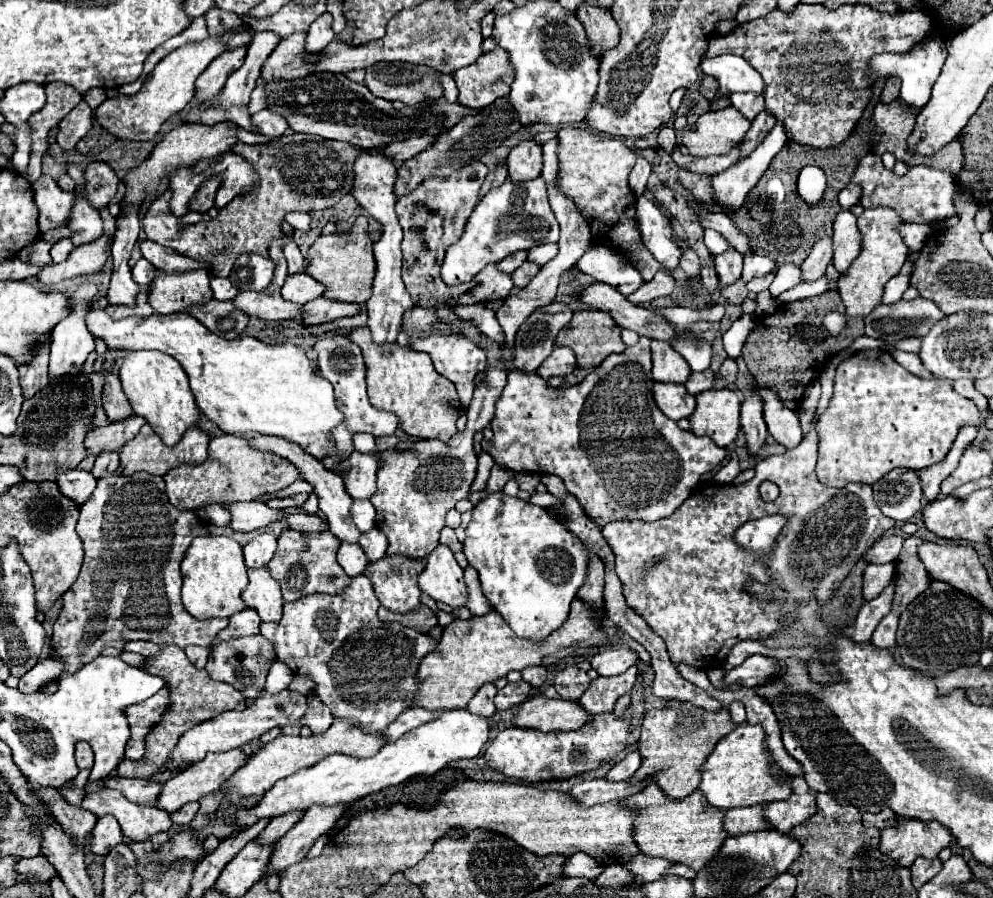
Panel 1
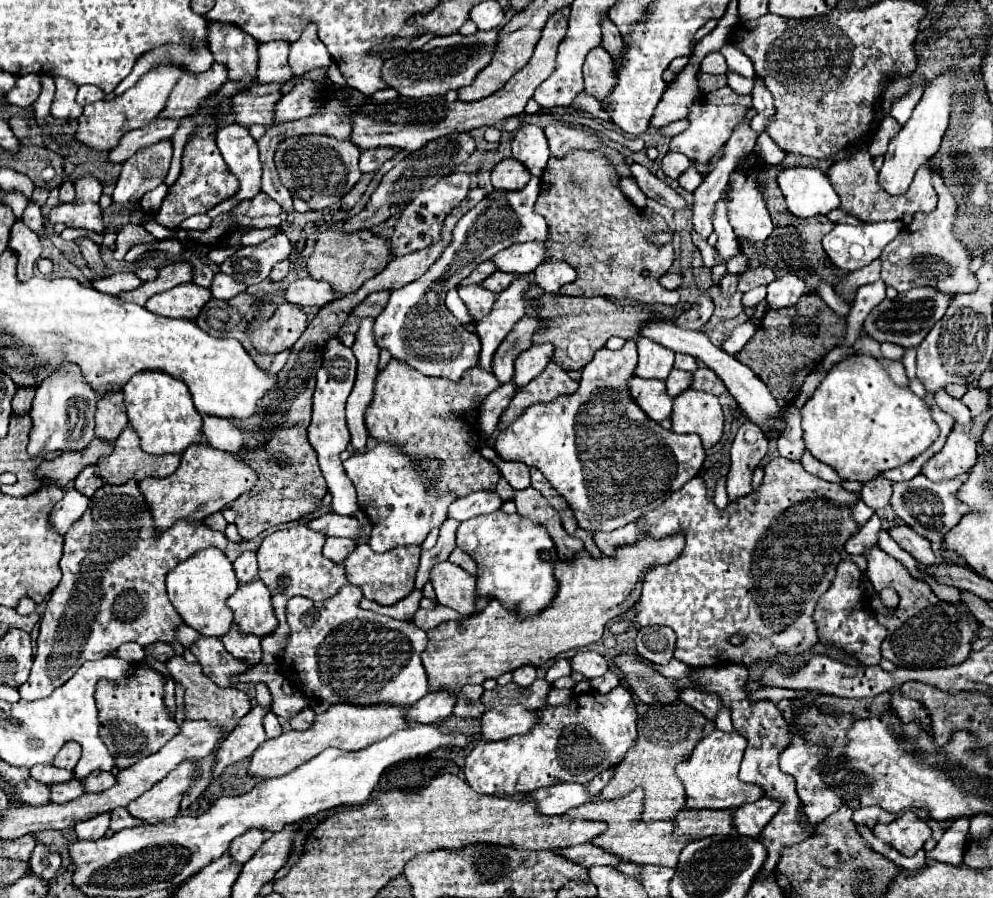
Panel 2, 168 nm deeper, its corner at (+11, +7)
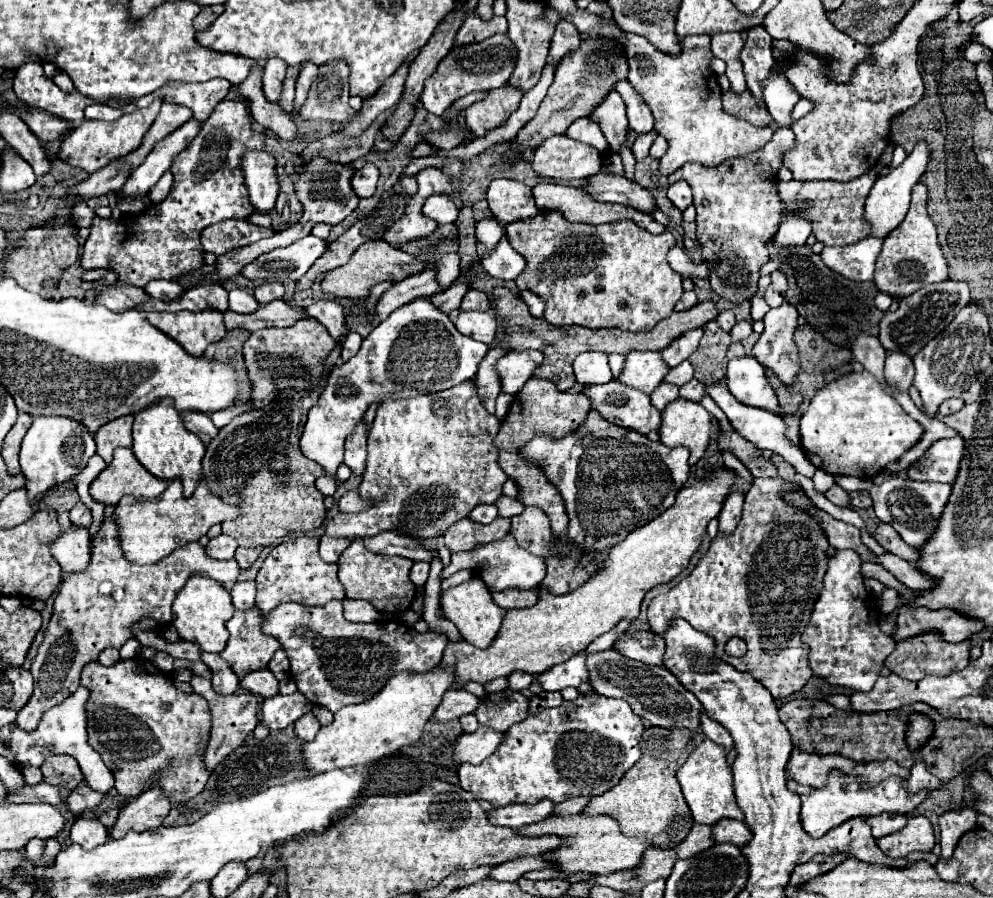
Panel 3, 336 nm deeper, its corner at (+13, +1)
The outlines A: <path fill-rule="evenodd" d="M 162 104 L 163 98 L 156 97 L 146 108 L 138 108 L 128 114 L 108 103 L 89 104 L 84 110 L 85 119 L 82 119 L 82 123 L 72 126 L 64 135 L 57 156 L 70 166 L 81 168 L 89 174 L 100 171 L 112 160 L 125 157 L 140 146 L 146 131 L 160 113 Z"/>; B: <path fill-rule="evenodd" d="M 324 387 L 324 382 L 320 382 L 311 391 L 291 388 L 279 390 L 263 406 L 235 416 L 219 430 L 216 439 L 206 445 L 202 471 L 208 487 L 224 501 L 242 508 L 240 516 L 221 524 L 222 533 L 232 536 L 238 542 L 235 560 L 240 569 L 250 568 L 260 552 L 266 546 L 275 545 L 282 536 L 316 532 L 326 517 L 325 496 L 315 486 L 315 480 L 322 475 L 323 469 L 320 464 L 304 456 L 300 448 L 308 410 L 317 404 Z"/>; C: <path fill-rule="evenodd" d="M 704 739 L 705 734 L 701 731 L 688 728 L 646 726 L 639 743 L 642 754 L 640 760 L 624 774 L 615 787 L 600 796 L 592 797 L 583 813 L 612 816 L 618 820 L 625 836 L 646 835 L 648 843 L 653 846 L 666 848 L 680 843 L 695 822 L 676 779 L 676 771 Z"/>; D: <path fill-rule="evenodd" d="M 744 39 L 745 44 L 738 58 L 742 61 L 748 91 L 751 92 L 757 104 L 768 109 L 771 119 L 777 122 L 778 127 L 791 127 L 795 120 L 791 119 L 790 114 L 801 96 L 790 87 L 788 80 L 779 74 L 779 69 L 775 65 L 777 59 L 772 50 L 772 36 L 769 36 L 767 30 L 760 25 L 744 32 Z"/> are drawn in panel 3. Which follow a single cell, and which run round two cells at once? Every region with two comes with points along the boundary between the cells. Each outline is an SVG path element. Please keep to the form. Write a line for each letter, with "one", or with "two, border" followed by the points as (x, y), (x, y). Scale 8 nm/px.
A: two, border (124, 114), (113, 120), (85, 119)
B: one
C: one
D: two, border (775, 65), (762, 81), (762, 96), (765, 106)

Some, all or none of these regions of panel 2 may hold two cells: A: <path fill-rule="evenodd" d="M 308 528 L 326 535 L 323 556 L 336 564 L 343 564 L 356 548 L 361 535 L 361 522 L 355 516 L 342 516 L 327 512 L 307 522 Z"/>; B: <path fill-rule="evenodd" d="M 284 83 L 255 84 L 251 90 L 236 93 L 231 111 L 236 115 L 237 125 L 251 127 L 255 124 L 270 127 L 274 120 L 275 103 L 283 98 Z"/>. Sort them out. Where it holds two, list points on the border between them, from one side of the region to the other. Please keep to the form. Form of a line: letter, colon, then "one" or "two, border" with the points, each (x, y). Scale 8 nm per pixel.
A: two, border (327, 537), (342, 536), (356, 541)
B: one

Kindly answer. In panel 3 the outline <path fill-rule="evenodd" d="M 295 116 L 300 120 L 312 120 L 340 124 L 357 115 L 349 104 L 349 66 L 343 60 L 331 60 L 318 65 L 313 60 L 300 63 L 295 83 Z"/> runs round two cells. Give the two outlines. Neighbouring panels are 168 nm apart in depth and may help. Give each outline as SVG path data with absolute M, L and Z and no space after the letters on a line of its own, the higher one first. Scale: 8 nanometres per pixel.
M304 60L300 63L295 83L295 111L299 111L305 102L309 88L319 76L319 65L313 60Z
M343 60L319 65L319 76L295 116L305 121L340 124L355 115L357 111L349 104L349 66Z

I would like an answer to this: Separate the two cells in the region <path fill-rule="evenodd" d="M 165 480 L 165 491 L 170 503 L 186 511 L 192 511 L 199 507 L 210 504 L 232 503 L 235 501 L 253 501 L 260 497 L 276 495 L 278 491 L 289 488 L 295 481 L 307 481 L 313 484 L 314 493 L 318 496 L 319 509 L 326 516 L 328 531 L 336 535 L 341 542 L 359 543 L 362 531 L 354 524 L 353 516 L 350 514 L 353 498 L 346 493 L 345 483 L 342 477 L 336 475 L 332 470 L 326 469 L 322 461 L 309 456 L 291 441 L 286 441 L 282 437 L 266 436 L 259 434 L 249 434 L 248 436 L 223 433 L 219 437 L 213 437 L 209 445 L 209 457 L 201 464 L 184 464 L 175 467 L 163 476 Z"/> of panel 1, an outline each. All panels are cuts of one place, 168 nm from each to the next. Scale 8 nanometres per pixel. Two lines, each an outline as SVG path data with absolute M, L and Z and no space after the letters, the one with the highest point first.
M223 433L211 439L206 461L179 465L169 470L163 480L170 503L186 511L210 504L258 500L260 497L278 494L278 491L289 488L295 481L304 481L301 472L290 461L277 456L277 453L254 449L248 436L231 433Z
M249 434L248 439L250 445L253 445L254 449L260 449L262 452L277 453L277 456L290 461L290 464L293 464L294 468L296 468L298 472L301 472L303 480L307 481L309 484L313 484L314 493L318 496L319 500L319 509L323 511L326 516L328 531L336 535L341 542L352 544L359 543L362 531L354 524L353 516L350 514L354 499L351 498L349 493L346 493L345 483L342 477L336 475L332 470L326 469L322 461L315 459L313 456L309 456L309 453L305 453L300 445L296 445L291 441L286 441L282 437Z

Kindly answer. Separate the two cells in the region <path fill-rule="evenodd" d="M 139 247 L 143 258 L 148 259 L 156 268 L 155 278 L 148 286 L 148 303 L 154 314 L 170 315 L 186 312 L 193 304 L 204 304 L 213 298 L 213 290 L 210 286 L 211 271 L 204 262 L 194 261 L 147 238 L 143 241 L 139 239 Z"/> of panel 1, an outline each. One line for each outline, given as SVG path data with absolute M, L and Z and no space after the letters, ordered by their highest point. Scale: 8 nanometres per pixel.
M147 238L143 241L139 239L139 247L143 258L148 259L154 268L161 269L161 272L184 273L193 269L205 268L207 271L210 269L204 262L194 261Z
M205 268L193 269L184 273L167 273L156 269L155 278L148 286L148 303L154 310L154 314L170 315L186 312L193 304L204 304L213 298L213 290L210 286L211 271Z

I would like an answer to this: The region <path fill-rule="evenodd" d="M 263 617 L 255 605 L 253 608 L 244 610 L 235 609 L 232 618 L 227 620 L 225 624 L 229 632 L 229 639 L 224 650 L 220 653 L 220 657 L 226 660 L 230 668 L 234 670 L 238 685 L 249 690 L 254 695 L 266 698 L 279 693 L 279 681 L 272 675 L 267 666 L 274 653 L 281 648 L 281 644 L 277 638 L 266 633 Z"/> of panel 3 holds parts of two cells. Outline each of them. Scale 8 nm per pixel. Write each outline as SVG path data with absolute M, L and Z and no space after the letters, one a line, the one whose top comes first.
M254 605L253 608L244 610L235 609L232 618L226 621L225 626L229 632L229 639L224 650L220 653L220 657L228 662L238 680L244 676L244 673L267 668L269 660L281 648L280 641L266 633L263 617L260 610Z
M268 667L244 673L244 676L239 678L238 685L263 698L275 696L279 693L279 681L268 670Z

